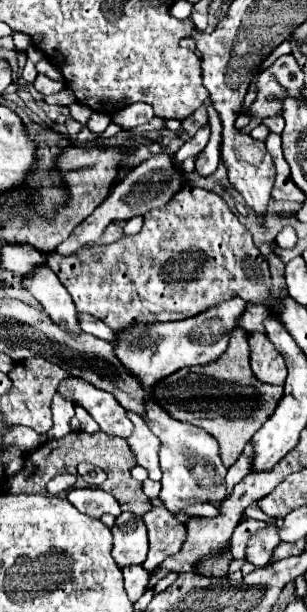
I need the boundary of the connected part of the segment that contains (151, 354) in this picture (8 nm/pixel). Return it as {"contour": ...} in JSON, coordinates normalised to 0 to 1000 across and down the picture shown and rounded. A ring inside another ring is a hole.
{"contour":[[[749,487],[697,503],[638,513],[632,520],[606,520],[586,526],[541,526],[541,529],[495,529],[495,533],[443,533],[404,542],[384,542],[378,559],[378,582],[391,592],[463,621],[469,634],[489,637],[502,624],[586,605],[599,598],[638,595],[684,595],[704,592],[749,559],[756,539],[775,533],[775,520],[795,513],[801,493],[788,487]]]}

